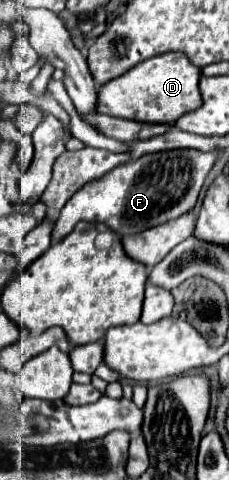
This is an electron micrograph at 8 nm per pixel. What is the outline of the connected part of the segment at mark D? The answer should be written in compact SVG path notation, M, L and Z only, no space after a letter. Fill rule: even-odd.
M171 52L149 58L139 66L133 66L127 74L107 82L99 88L97 112L139 122L167 122L173 124L179 116L199 108L203 104L199 94L201 68L191 66L185 54Z

